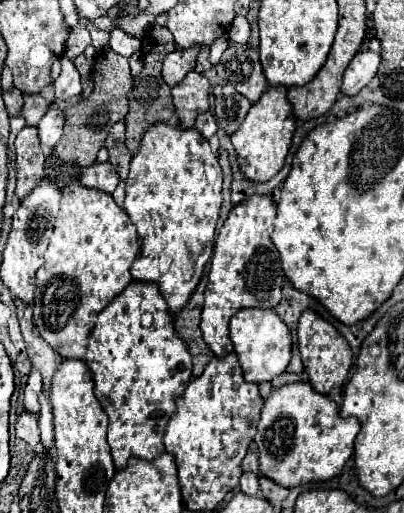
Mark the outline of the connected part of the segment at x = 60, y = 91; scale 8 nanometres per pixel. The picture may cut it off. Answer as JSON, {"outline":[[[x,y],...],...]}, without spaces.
{"outline":[[[61,58],[61,74],[59,78],[55,80],[55,96],[57,98],[73,98],[73,96],[79,96],[81,94],[81,82],[79,82],[79,72],[75,68],[75,64],[69,60],[69,58]]]}

